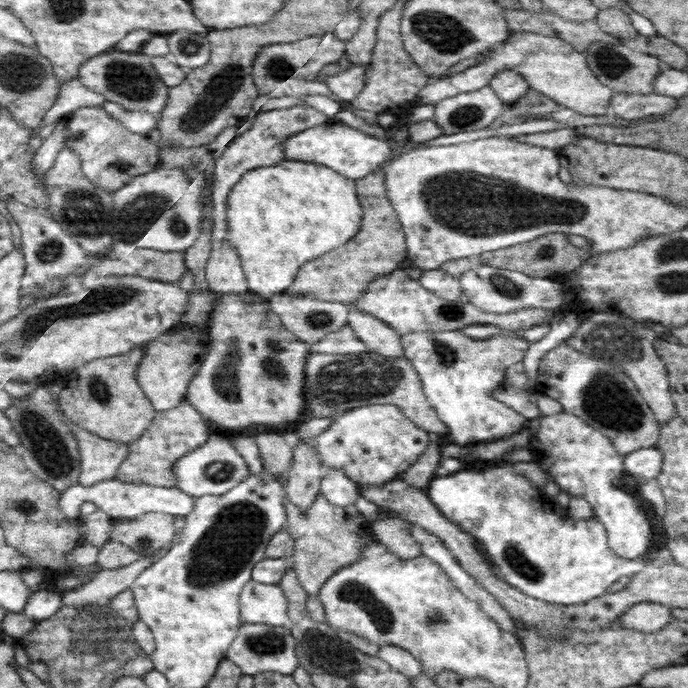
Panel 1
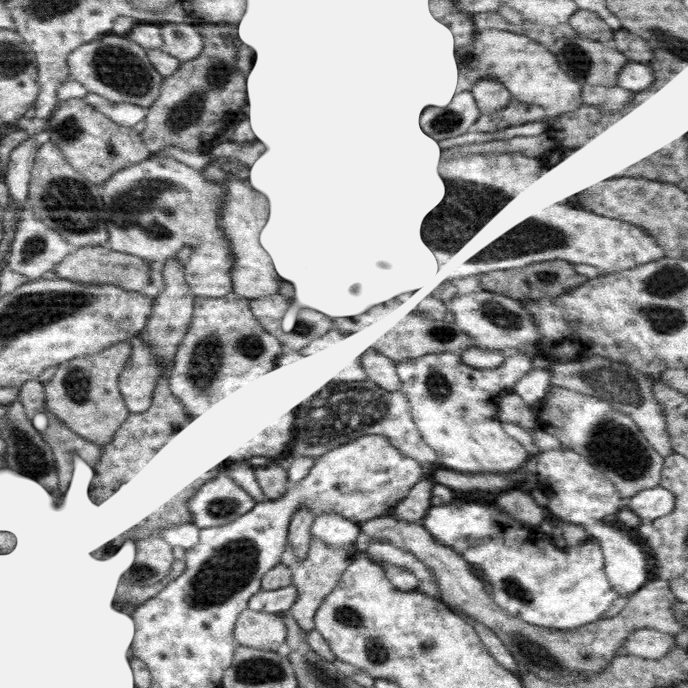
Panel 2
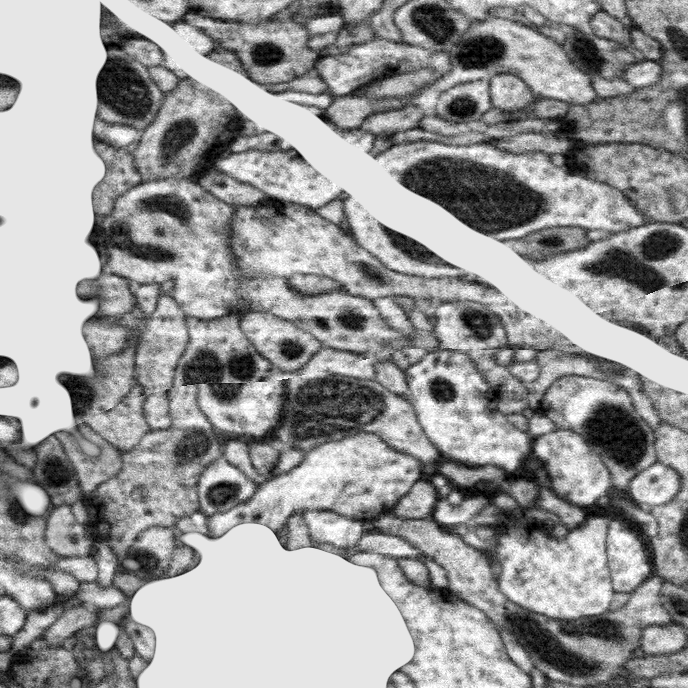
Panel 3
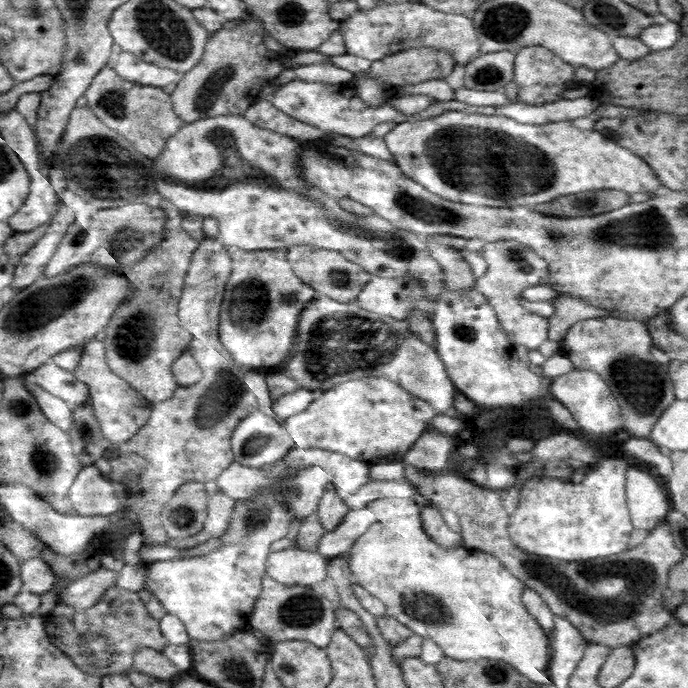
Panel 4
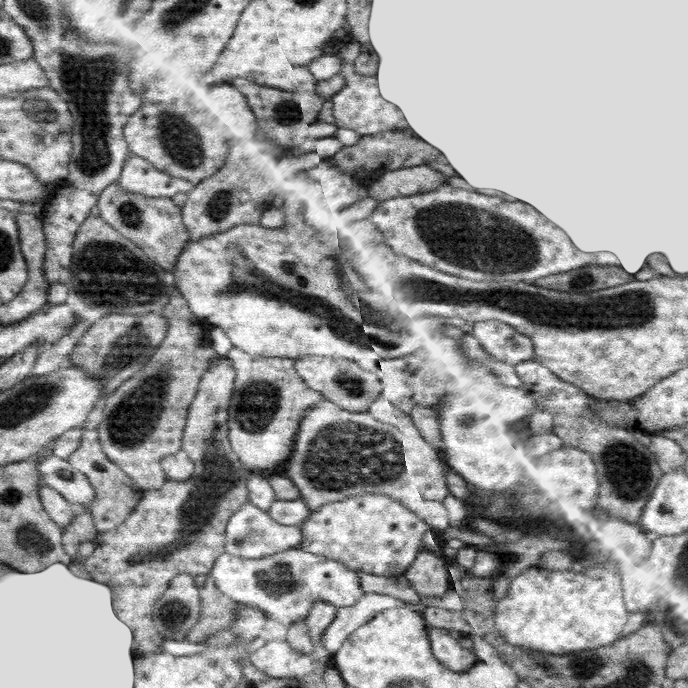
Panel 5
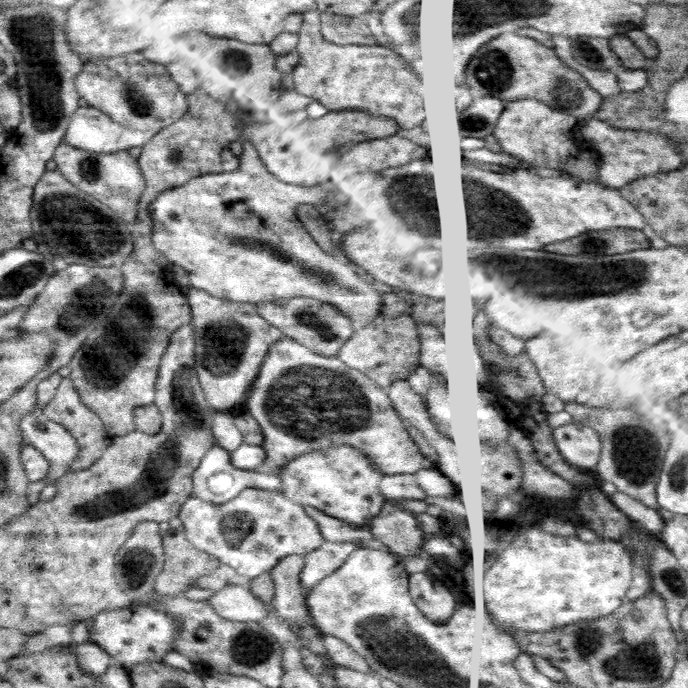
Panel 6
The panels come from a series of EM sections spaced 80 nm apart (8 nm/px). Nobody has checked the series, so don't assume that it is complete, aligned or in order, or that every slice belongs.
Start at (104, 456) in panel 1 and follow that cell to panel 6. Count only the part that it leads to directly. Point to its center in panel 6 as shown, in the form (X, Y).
(66, 408)

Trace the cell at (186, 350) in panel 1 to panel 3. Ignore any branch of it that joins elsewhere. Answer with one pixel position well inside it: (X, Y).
(156, 408)

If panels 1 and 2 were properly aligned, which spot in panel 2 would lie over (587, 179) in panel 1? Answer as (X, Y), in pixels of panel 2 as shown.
(582, 207)

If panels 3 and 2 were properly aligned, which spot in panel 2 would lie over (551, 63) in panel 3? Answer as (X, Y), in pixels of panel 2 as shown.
(534, 69)

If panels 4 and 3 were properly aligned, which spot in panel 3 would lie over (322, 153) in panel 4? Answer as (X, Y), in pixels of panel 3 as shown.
(276, 222)

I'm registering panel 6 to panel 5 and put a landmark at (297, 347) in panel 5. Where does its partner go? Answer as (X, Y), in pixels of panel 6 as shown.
(260, 292)

